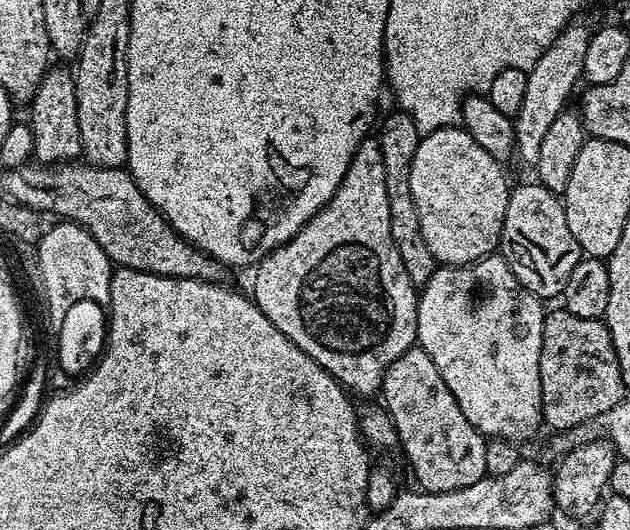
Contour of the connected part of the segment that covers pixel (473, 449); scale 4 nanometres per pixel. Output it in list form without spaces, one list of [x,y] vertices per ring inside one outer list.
[[[413,345],[409,351],[384,374],[382,388],[383,406],[388,416],[394,421],[399,446],[404,446],[404,455],[412,462],[412,471],[421,488],[434,493],[446,493],[454,489],[466,489],[466,485],[474,485],[474,481],[486,476],[486,439],[480,434],[466,416],[462,409],[458,409],[458,401],[454,401],[454,393],[446,389],[446,381],[442,381],[442,373],[438,373],[438,365],[430,361],[430,357],[419,347]]]

